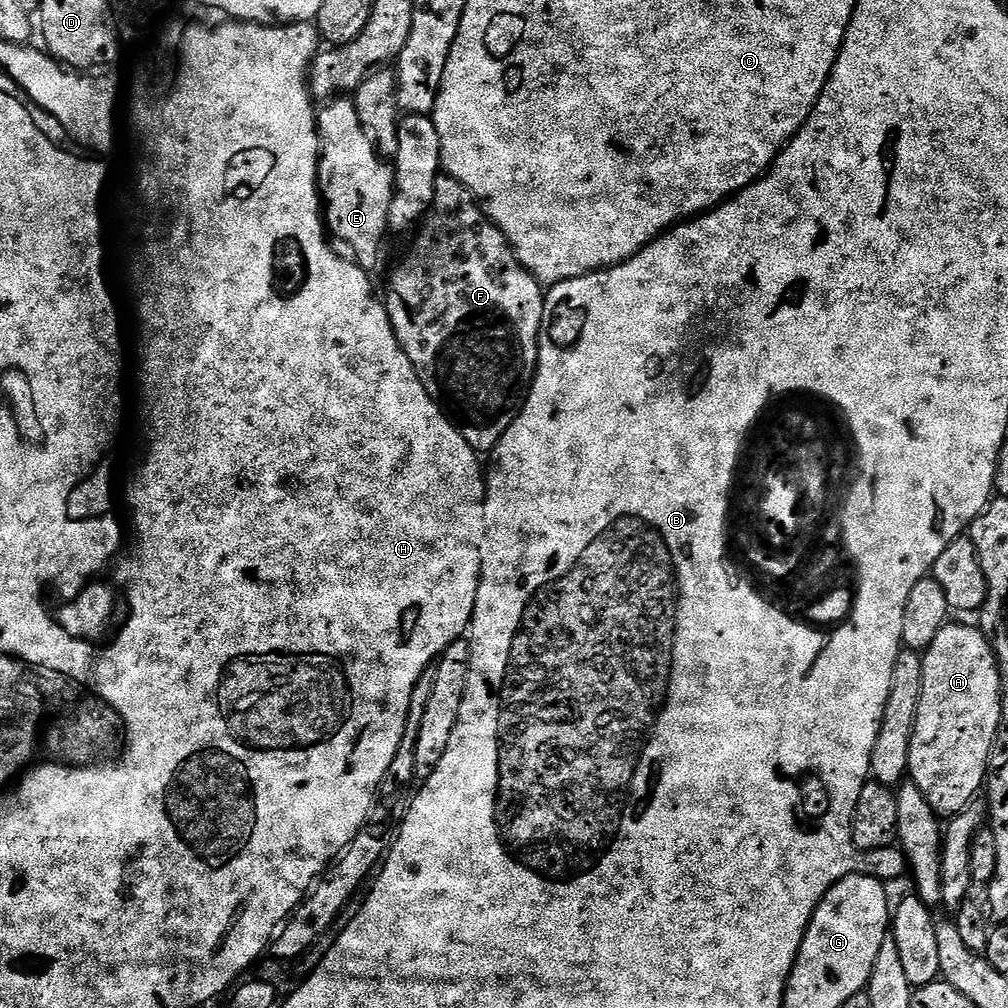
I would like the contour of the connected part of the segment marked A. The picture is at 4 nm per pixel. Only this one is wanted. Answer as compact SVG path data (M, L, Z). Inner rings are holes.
M949 622L945 624L942 630L938 630L938 638L923 653L924 665L922 666L922 698L918 706L918 718L914 722L914 734L910 742L910 762L908 763L908 776L911 783L922 790L926 802L935 810L936 815L941 818L951 818L958 815L961 810L967 808L969 804L981 795L982 789L986 784L988 775L988 759L992 753L992 743L996 740L996 731L1002 718L1002 690L1000 689L1000 666L996 663L996 649L992 646L992 641L985 636L983 631L975 623L972 624L955 624Z

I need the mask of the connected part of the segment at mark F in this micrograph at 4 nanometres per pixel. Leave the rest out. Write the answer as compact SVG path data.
M441 175L440 181L436 183L432 204L428 207L427 212L424 213L424 219L419 221L415 232L416 237L412 240L412 249L401 258L400 265L397 266L396 273L392 276L392 289L388 292L388 300L386 296L388 321L392 323L392 329L406 354L406 358L410 358L410 362L416 366L416 371L420 373L426 390L430 393L435 393L437 384L444 391L445 398L452 403L452 408L450 407L451 419L466 438L466 442L470 442L470 446L477 454L491 453L497 442L502 438L502 434L506 434L506 430L510 430L514 418L520 416L521 410L524 409L528 392L532 388L532 381L536 378L540 331L544 321L545 289L540 281L525 268L519 257L516 256L516 251L513 250L512 244L506 238L503 230L489 220L487 211L482 207L480 201L477 200L476 195L453 176Z

